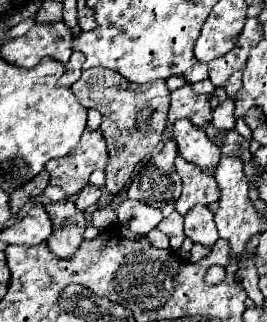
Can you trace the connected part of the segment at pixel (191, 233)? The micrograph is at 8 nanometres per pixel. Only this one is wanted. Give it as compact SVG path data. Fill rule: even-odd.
M195 205L187 215L185 215L185 235L199 245L213 245L217 241L217 229L213 221L213 213L203 207Z

